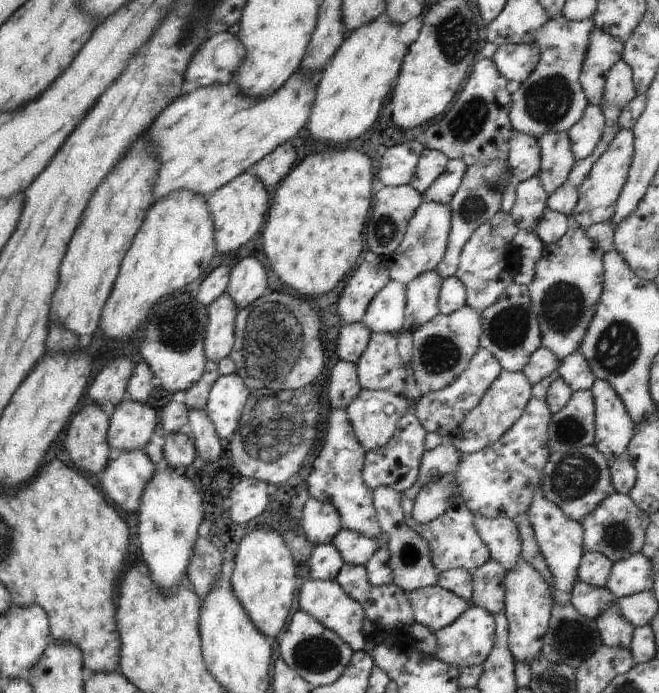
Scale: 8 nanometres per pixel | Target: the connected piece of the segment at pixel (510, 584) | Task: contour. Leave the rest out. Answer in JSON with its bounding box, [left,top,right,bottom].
[503,558,552,666]

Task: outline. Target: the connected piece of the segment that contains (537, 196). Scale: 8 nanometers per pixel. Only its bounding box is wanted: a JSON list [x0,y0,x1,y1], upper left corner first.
[511,176,548,233]

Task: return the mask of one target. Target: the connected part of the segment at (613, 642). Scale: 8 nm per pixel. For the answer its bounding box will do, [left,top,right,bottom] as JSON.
[596,605,634,647]

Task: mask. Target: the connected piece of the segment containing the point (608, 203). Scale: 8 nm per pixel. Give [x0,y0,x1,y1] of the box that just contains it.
[571,129,634,228]

